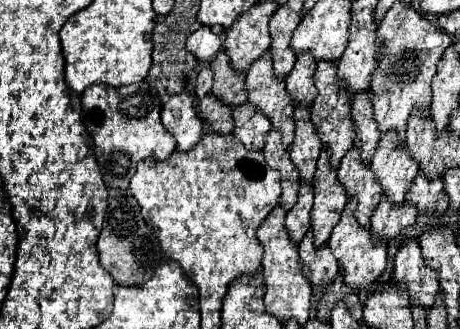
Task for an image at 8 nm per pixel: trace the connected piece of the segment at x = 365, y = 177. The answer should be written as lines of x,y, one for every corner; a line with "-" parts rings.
358,143
342,157
338,167
338,179
344,185
346,193
358,199
356,219
360,225
368,225
372,211
382,199
382,189
378,189
378,181
374,181
374,171
368,165
362,165

